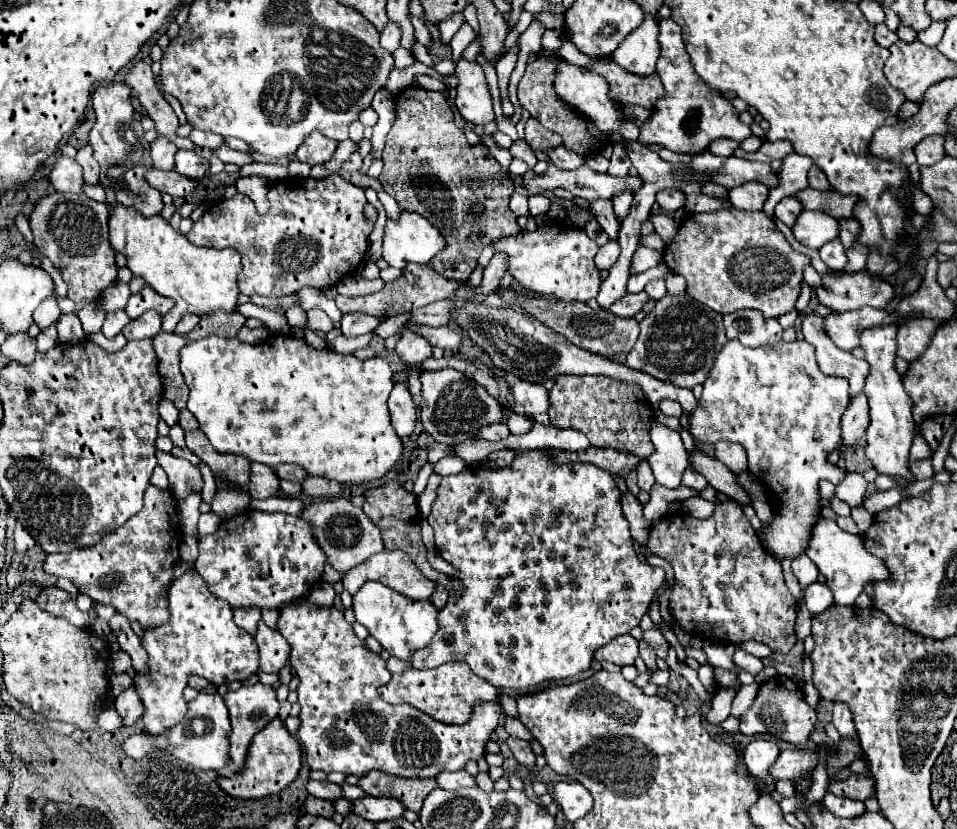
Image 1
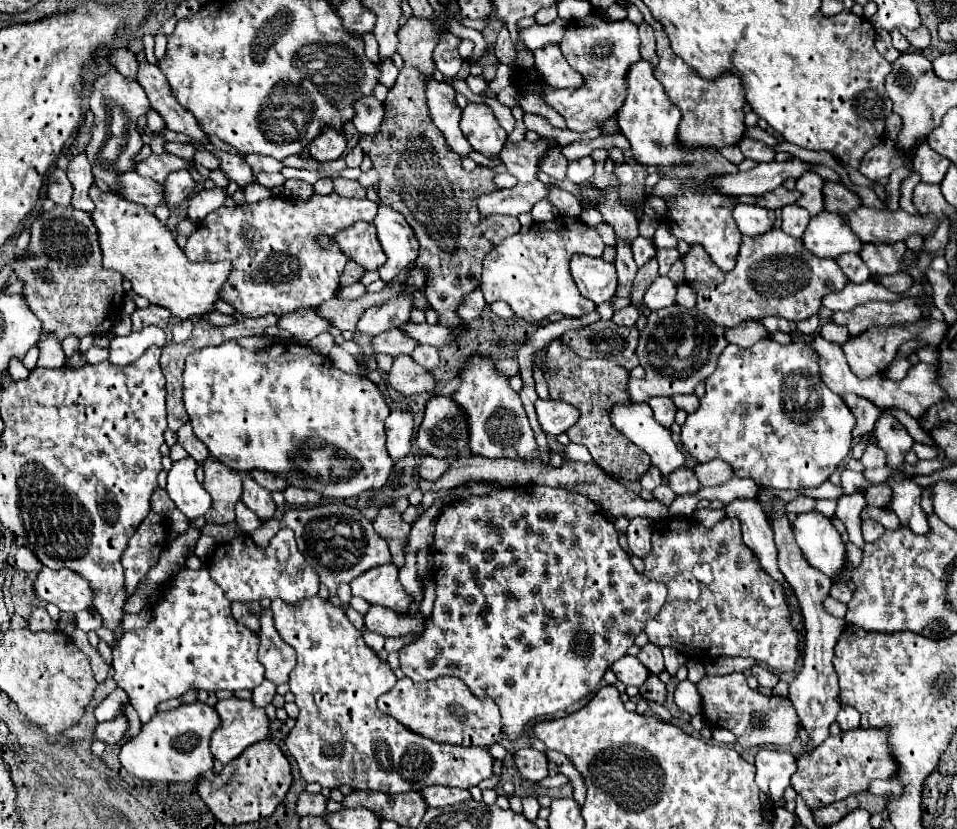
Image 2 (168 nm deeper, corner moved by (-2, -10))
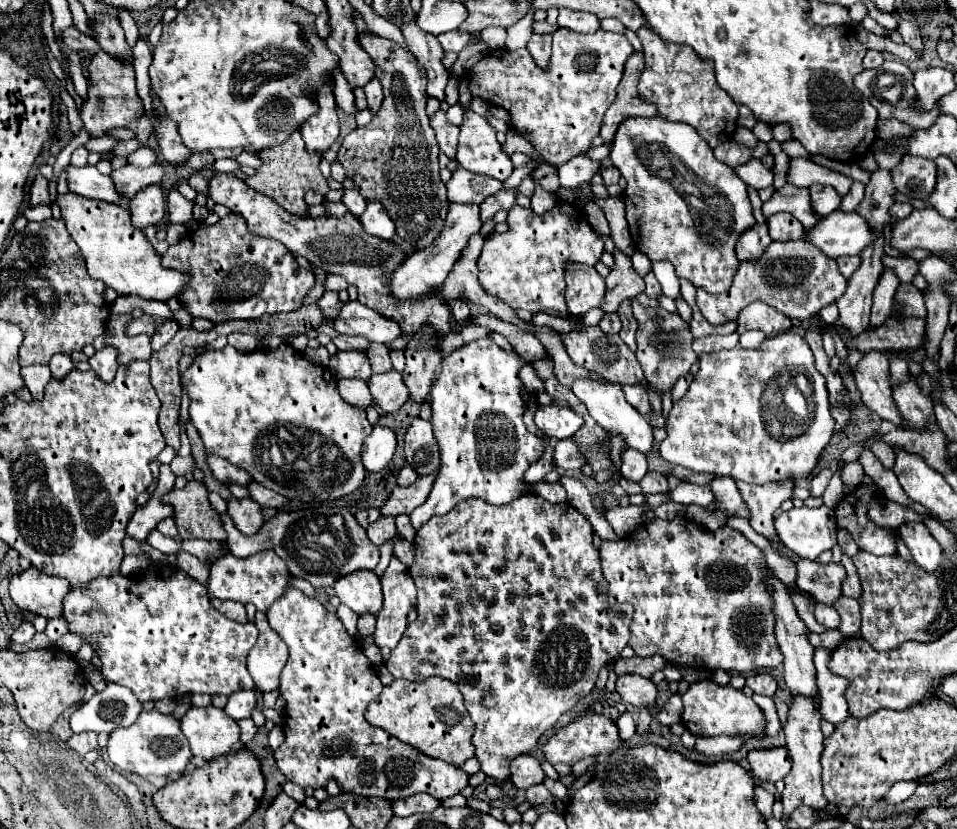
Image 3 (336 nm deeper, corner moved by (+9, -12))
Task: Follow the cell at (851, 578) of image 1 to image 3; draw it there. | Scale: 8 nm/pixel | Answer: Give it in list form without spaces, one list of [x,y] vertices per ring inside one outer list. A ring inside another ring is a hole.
[[[806,506],[792,508],[790,512],[782,512],[774,526],[780,542],[808,560],[818,558],[836,544],[836,518],[828,506],[816,510]]]

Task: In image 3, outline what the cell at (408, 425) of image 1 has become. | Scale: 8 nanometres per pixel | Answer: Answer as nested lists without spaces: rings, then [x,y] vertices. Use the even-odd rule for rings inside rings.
[[[376,426],[362,446],[362,464],[368,472],[380,472],[394,456],[396,434],[390,428]]]

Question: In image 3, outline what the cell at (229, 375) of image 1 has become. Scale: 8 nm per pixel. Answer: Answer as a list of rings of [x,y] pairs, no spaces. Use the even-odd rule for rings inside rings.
[[[226,344],[222,350],[208,350],[196,356],[192,366],[184,372],[182,382],[192,400],[192,424],[198,428],[206,450],[246,470],[252,480],[288,500],[336,500],[358,490],[368,474],[360,458],[364,438],[372,432],[366,412],[340,398],[336,380],[326,366],[310,364],[292,346],[280,344],[278,348],[240,352]]]

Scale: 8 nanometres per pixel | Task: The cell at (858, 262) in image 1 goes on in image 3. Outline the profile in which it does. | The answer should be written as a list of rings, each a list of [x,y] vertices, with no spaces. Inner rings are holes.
[[[902,284],[896,292],[896,300],[902,300],[906,302],[906,310],[904,314],[906,316],[914,316],[914,318],[926,318],[926,306],[924,306],[924,296],[922,292],[912,286],[912,284]]]

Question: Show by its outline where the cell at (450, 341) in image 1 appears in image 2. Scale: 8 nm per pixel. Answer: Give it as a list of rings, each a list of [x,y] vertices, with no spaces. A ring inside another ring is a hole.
[[[389,330],[389,332],[381,332],[379,336],[375,336],[373,346],[377,352],[383,352],[395,358],[401,354],[411,354],[419,344],[411,336],[403,336],[401,330]]]

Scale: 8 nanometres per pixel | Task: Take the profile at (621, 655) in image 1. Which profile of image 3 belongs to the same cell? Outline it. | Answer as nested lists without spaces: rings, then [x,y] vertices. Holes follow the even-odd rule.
[[[628,674],[616,680],[616,692],[620,698],[636,708],[654,708],[656,706],[656,684],[650,678]]]

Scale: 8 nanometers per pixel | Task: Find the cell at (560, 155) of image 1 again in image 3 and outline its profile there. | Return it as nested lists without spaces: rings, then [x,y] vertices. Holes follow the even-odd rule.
[[[576,156],[558,168],[560,186],[578,188],[592,180],[592,176],[602,168],[602,162],[596,162],[588,156]]]

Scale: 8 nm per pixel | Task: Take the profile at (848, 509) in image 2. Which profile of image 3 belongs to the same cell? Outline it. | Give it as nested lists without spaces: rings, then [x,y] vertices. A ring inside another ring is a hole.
[[[844,556],[842,566],[846,570],[846,578],[842,582],[842,594],[848,596],[848,598],[858,600],[860,598],[860,582],[858,582],[858,574],[856,574],[856,570],[852,566],[852,560],[848,556]]]

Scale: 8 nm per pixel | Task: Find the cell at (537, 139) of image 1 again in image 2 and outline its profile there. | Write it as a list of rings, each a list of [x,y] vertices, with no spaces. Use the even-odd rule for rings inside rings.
[[[553,146],[541,160],[539,160],[539,170],[549,174],[553,180],[565,180],[565,170],[567,170],[567,158],[561,152],[561,146]]]

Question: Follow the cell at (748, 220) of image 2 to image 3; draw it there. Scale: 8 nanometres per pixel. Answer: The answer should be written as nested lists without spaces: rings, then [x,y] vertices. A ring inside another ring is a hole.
[[[756,224],[754,228],[746,230],[738,244],[736,244],[736,258],[740,262],[758,262],[758,258],[764,254],[766,246],[772,242],[768,236],[768,226],[766,224]]]

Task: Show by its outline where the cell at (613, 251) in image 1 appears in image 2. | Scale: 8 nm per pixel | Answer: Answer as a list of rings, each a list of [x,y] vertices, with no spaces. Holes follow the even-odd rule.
[[[573,256],[571,276],[579,286],[579,292],[585,298],[593,300],[595,304],[603,304],[615,296],[617,290],[615,264],[609,264],[603,258]]]

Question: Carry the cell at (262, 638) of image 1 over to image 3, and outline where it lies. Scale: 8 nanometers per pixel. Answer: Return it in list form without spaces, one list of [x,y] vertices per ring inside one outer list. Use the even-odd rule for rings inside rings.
[[[256,612],[254,624],[260,630],[260,636],[256,646],[248,654],[248,672],[262,692],[270,692],[278,688],[280,672],[288,660],[288,646],[270,628],[264,612]]]

